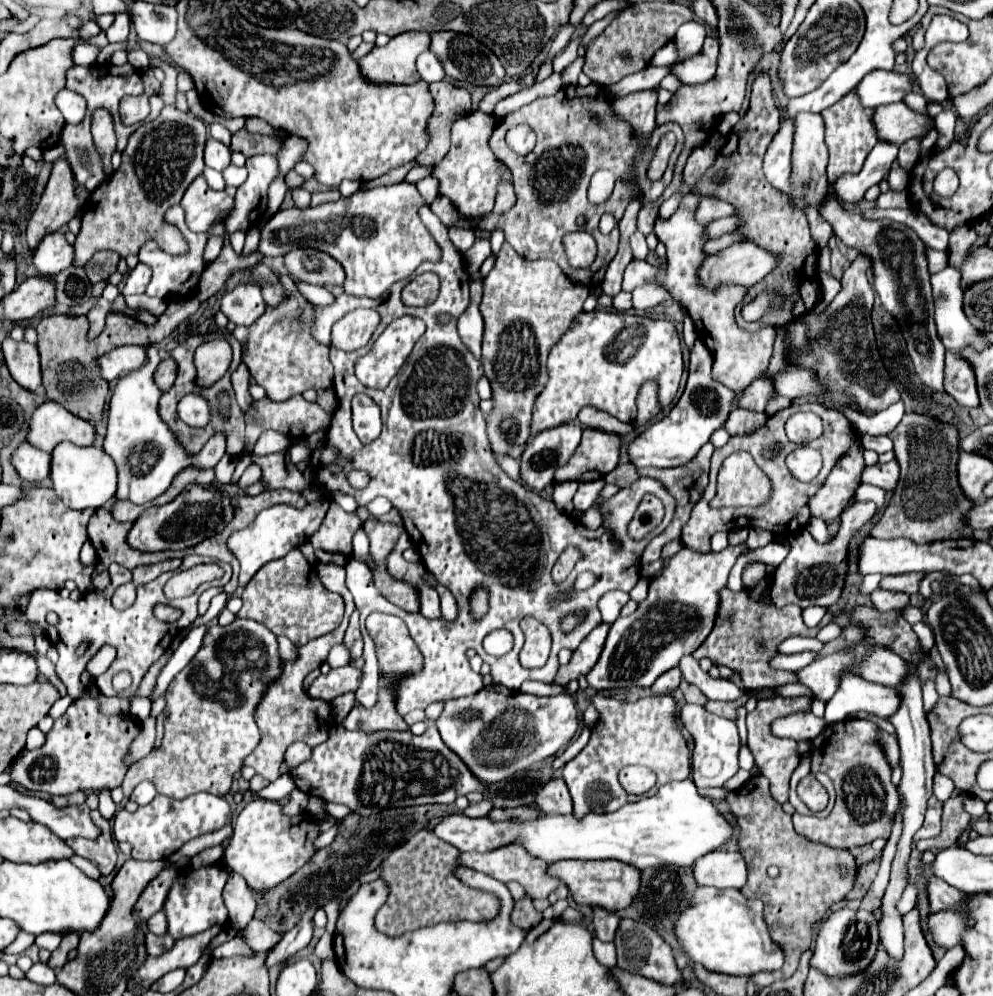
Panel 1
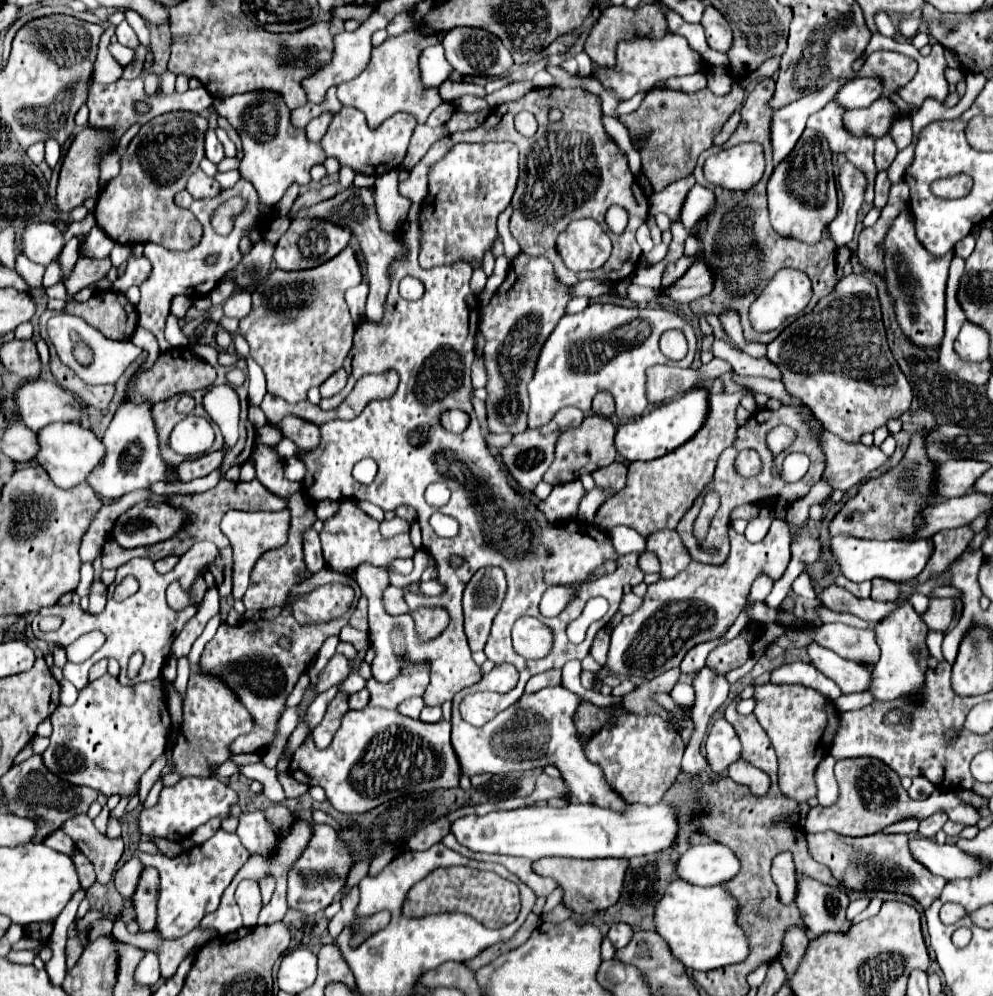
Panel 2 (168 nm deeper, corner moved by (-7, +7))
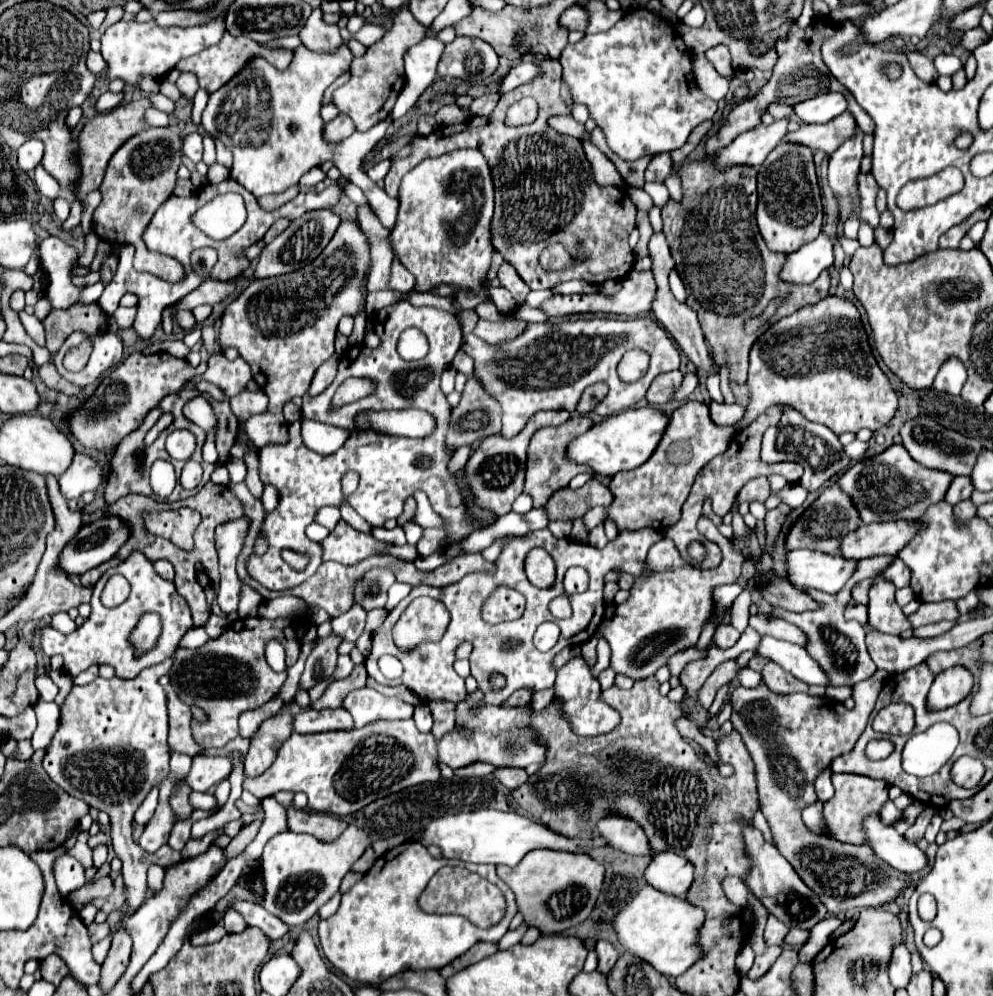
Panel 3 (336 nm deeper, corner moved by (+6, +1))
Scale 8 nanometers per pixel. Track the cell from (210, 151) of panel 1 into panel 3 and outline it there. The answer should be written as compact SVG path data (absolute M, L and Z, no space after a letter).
M190 133L184 137L182 143L182 151L186 153L186 157L194 163L198 163L202 159L202 135L200 133Z

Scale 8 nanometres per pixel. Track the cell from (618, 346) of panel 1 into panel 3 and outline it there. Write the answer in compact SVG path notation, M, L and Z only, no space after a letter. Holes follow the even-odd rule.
M650 317L638 319L578 319L562 323L530 323L516 337L502 341L500 345L490 345L476 335L466 335L462 341L462 351L474 359L474 377L480 385L496 399L502 407L502 437L514 437L526 425L528 417L546 409L568 409L576 411L576 401L582 391L596 383L608 383L608 395L596 405L594 413L598 417L610 417L622 409L634 407L648 391L652 379L660 373L674 371L680 365L678 349L674 347L670 335L660 327L658 321ZM642 349L650 355L648 373L634 381L624 383L616 375L616 365L620 363L624 351Z

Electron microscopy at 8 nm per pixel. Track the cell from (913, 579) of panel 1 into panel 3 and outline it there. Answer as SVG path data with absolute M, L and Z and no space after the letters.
M964 499L954 507L954 513L956 513L956 517L960 517L960 521L972 519L976 515L976 505L972 503L972 499Z

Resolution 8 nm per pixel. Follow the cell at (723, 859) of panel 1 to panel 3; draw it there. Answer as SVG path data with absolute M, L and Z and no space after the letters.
M676 853L654 855L650 865L644 871L646 883L666 895L684 895L688 885L692 885L694 869L692 865Z

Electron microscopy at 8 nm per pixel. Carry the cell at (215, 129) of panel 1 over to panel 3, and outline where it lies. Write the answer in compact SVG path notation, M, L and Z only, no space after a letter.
M210 135L204 137L204 159L202 159L206 165L212 165L216 161L216 145L214 145L214 139Z

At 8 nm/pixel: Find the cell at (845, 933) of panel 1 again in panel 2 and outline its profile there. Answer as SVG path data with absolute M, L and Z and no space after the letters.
M801 879L797 887L797 905L809 931L847 935L853 923L845 917L849 897L833 887L823 887L815 879Z

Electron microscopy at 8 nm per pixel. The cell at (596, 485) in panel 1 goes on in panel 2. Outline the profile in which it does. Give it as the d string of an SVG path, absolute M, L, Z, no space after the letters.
M573 481L573 483L563 483L563 485L555 485L551 495L543 501L537 503L537 507L541 507L541 511L545 513L545 517L555 523L555 521L565 521L565 519L575 519L577 517L577 507L581 503L581 499L587 495L585 487L581 485L581 481Z

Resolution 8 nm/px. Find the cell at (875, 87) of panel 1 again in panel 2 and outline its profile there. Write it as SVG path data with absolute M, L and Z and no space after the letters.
M857 77L849 81L839 93L837 103L841 103L845 109L857 109L857 107L869 107L873 101L881 97L883 91L883 79L879 77Z

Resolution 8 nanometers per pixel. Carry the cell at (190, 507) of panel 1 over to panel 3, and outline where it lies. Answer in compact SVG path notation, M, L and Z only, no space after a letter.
M100 517L94 523L86 523L62 549L60 557L58 557L58 569L62 569L66 575L82 575L88 569L108 561L110 557L114 557L120 549L120 545L124 545L124 541L128 539L128 529L126 525L118 519L118 517Z

